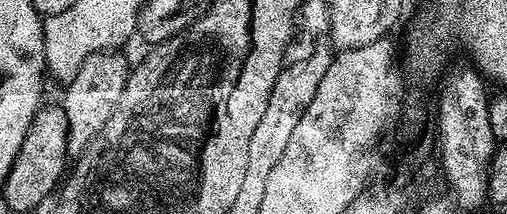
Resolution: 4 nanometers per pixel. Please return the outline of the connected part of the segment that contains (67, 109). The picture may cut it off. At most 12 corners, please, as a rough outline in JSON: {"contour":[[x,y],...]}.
{"contour":[[98,51],[61,100],[67,154],[77,157],[105,129],[129,62]]}

